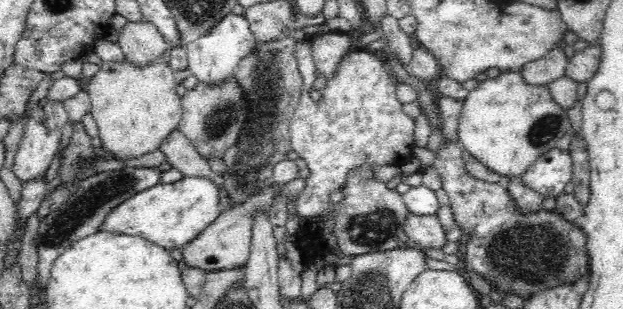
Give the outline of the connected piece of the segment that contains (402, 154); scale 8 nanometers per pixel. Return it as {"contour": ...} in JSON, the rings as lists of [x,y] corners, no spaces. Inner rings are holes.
{"contour":[[[305,39],[294,46],[294,57],[298,63],[303,86],[299,102],[290,119],[289,141],[291,150],[306,161],[310,171],[310,175],[305,180],[304,190],[295,200],[297,214],[309,218],[321,213],[329,205],[330,193],[343,187],[350,170],[359,169],[362,166],[376,168],[385,164],[401,164],[406,157],[411,156],[416,146],[413,137],[415,121],[402,111],[403,104],[396,97],[397,83],[381,58],[367,49],[346,54],[346,57],[342,58],[342,62],[338,64],[335,78],[326,84],[324,90],[321,90],[323,99],[314,102],[310,97],[314,83],[314,70],[310,70],[310,59],[306,58],[306,46],[308,42]]]}

